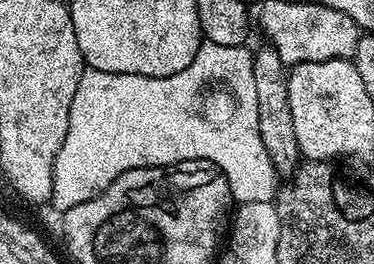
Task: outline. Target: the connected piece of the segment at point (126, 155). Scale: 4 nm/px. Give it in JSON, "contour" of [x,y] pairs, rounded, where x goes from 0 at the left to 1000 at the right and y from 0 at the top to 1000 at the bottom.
{"contour":[[[537,152],[529,208],[519,208],[519,239],[508,239],[508,254],[497,254],[497,269],[476,269],[476,284],[393,292],[390,284],[326,284],[227,258],[225,280],[209,299],[209,345],[198,345],[198,390],[187,390],[187,466],[176,496],[176,527],[166,542],[166,572],[155,572],[155,587],[144,602],[136,788],[150,788],[152,811],[168,814],[187,784],[209,784],[209,769],[230,769],[230,754],[251,754],[265,731],[283,723],[283,708],[294,708],[294,693],[305,693],[305,678],[316,678],[316,663],[326,663],[337,648],[388,640],[414,625],[481,625],[492,610],[540,610],[586,633],[604,663],[623,765],[735,765],[743,727],[743,659],[733,617],[722,617],[722,587],[711,580],[711,542],[701,542],[701,511],[690,504],[690,371],[679,348],[674,205],[676,189],[652,170],[594,178],[583,163]]]}

